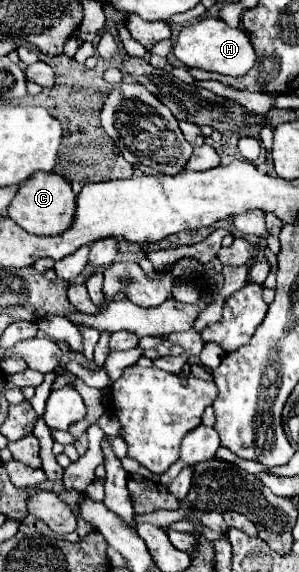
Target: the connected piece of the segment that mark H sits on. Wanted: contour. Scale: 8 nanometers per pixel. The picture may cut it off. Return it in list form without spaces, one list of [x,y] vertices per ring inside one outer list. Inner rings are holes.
[[[202,18],[194,26],[184,28],[174,40],[172,52],[188,68],[200,68],[226,76],[244,76],[256,62],[256,54],[248,34],[242,28],[230,28],[220,18]]]

